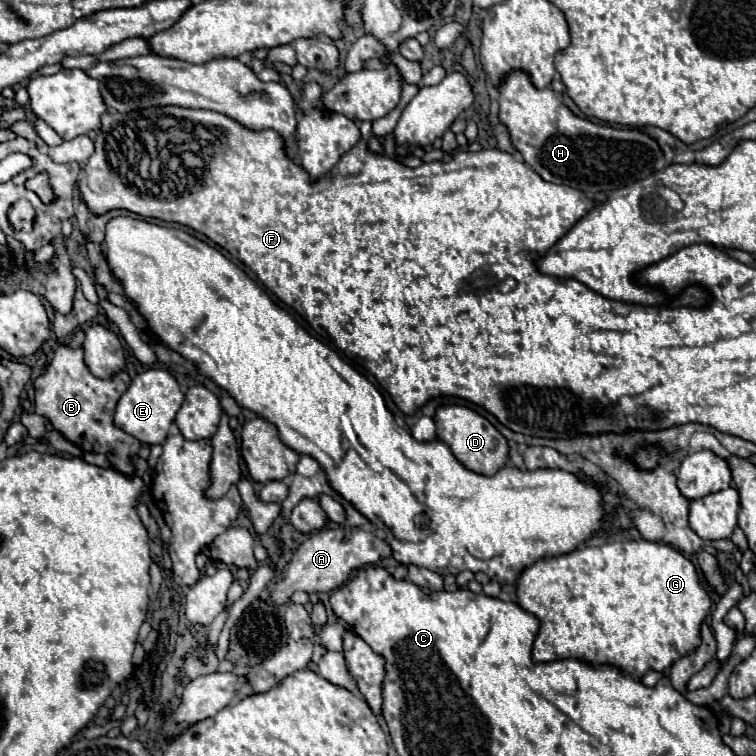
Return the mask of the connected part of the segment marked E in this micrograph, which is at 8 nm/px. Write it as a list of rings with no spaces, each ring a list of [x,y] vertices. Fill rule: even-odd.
[[[147,369],[131,381],[129,389],[119,399],[115,411],[115,425],[125,433],[137,437],[141,443],[159,445],[165,441],[181,403],[183,403],[183,393],[175,377],[167,369]]]

